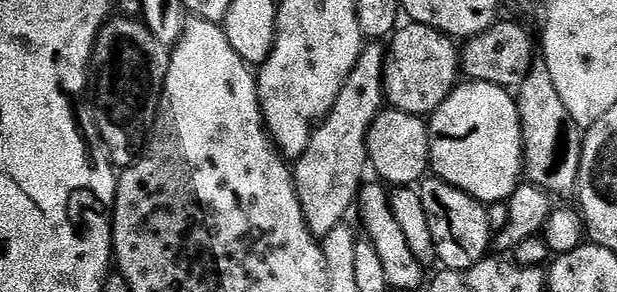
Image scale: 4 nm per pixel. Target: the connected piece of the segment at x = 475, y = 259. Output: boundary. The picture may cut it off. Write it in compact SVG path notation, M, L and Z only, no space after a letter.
M437 178L421 181L420 191L424 202L424 214L428 214L428 227L432 229L432 242L436 246L437 263L451 272L463 272L487 259L486 252L492 248L492 233L487 205L481 200L464 194L456 186Z

